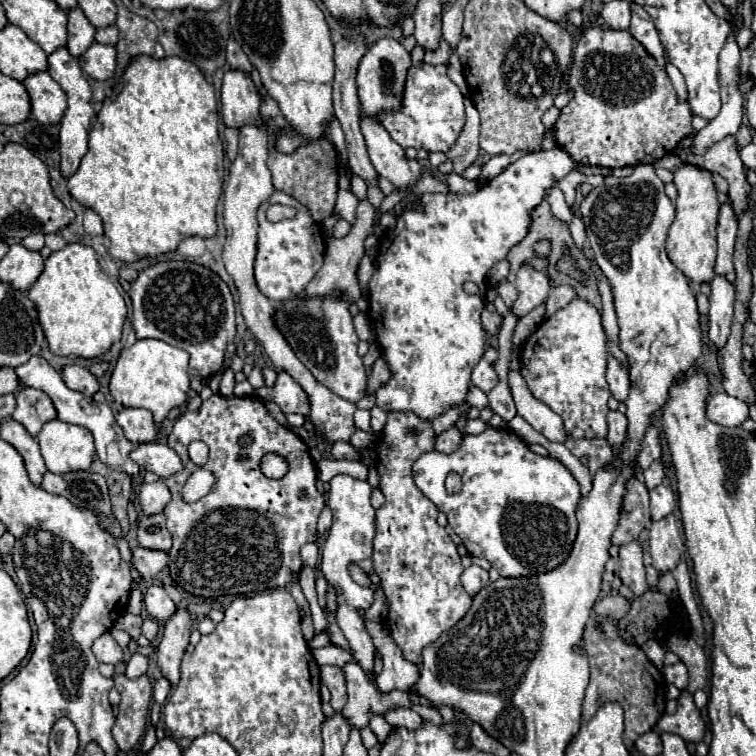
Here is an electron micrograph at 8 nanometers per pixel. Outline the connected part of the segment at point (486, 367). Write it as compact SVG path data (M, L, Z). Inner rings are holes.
M487 347L485 353L483 353L483 357L481 357L481 361L479 361L479 363L475 365L475 369L473 369L471 383L473 383L475 387L479 387L481 391L485 391L485 393L489 393L489 391L499 383L497 373L495 373L495 361L497 361L497 357L499 357L497 349Z

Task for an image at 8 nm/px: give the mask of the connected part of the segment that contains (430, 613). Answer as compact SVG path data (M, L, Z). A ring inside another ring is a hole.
M391 411L381 441L383 447L377 447L377 471L379 489L387 501L377 509L373 563L389 605L389 633L401 647L405 659L421 665L421 649L451 629L469 611L471 597L459 581L463 565L457 547L447 531L437 525L439 511L435 503L417 489L411 477L415 459L433 451L435 431L431 423L419 419L415 413Z

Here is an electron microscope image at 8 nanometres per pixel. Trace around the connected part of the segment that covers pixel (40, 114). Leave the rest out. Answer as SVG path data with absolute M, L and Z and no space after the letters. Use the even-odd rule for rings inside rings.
M49 73L29 75L23 85L31 97L31 111L35 119L43 125L57 125L67 109L65 91L51 79Z

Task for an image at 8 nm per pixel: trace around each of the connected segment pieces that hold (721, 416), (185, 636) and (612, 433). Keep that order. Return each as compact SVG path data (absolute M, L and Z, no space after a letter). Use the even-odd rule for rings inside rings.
M717 393L707 403L707 417L725 427L739 427L749 417L749 405L727 393Z
M179 609L171 619L165 621L163 639L157 645L157 659L163 677L175 687L179 683L179 667L183 653L189 645L189 631L191 631L191 615L185 609Z
M609 411L607 423L609 423L607 443L613 445L613 447L621 445L625 441L625 437L627 437L627 417L621 411Z

